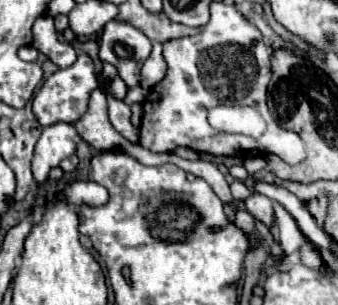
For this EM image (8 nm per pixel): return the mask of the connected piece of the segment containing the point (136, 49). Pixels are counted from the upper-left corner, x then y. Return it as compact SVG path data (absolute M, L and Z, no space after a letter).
M112 20L106 24L100 40L100 60L116 66L118 76L126 82L128 94L124 102L132 106L134 102L144 102L148 90L140 84L142 64L152 52L152 42L134 26Z

